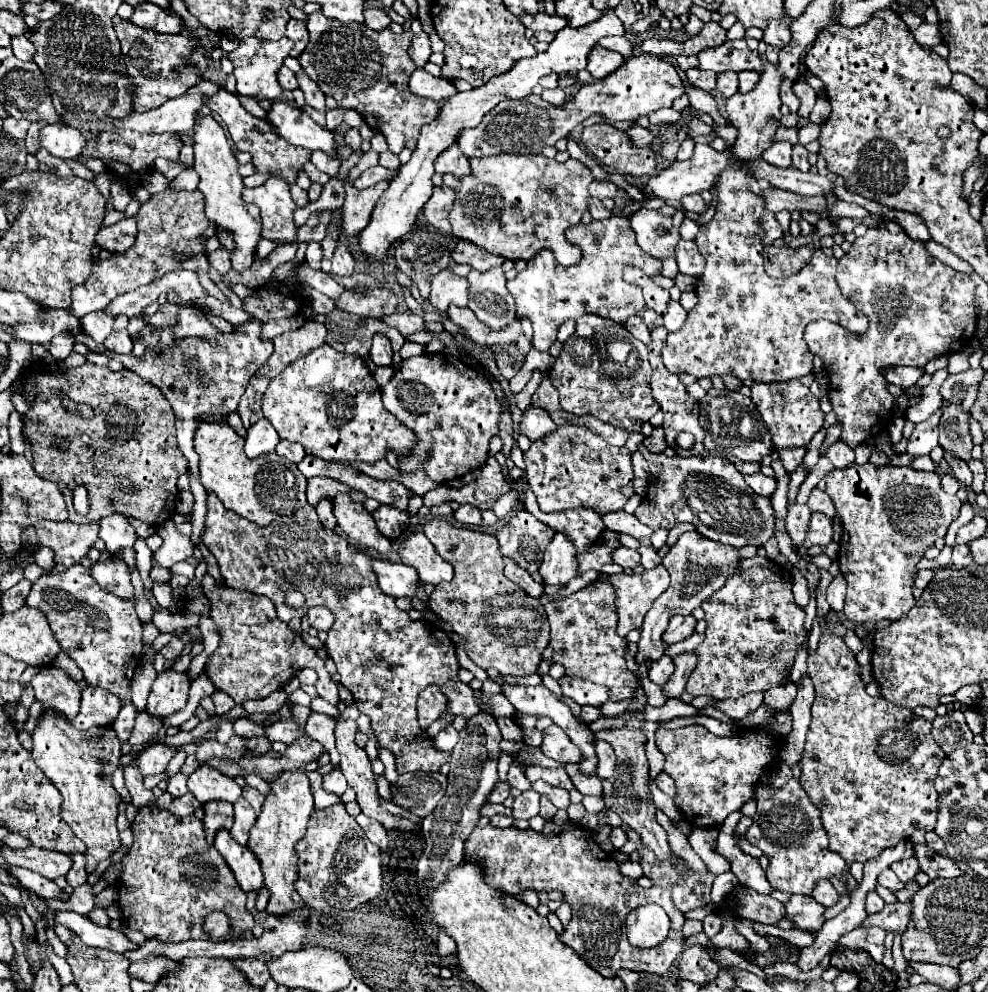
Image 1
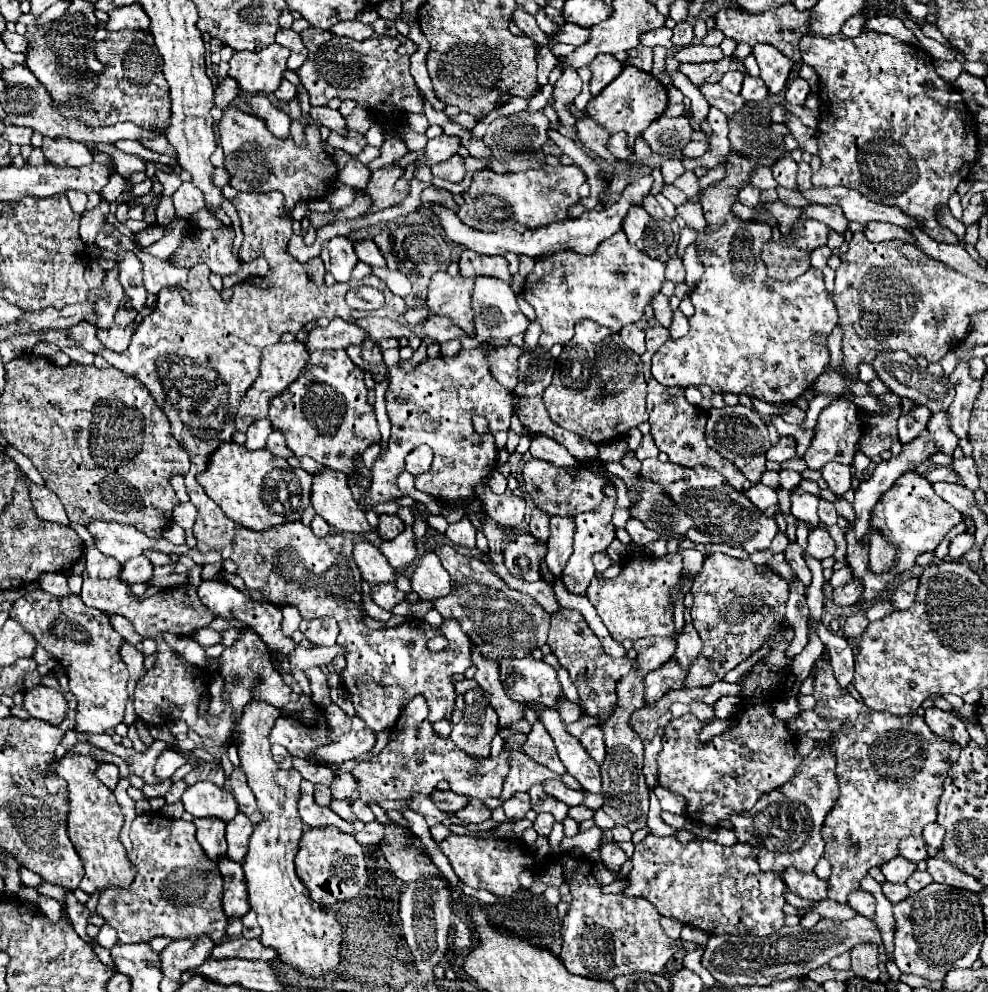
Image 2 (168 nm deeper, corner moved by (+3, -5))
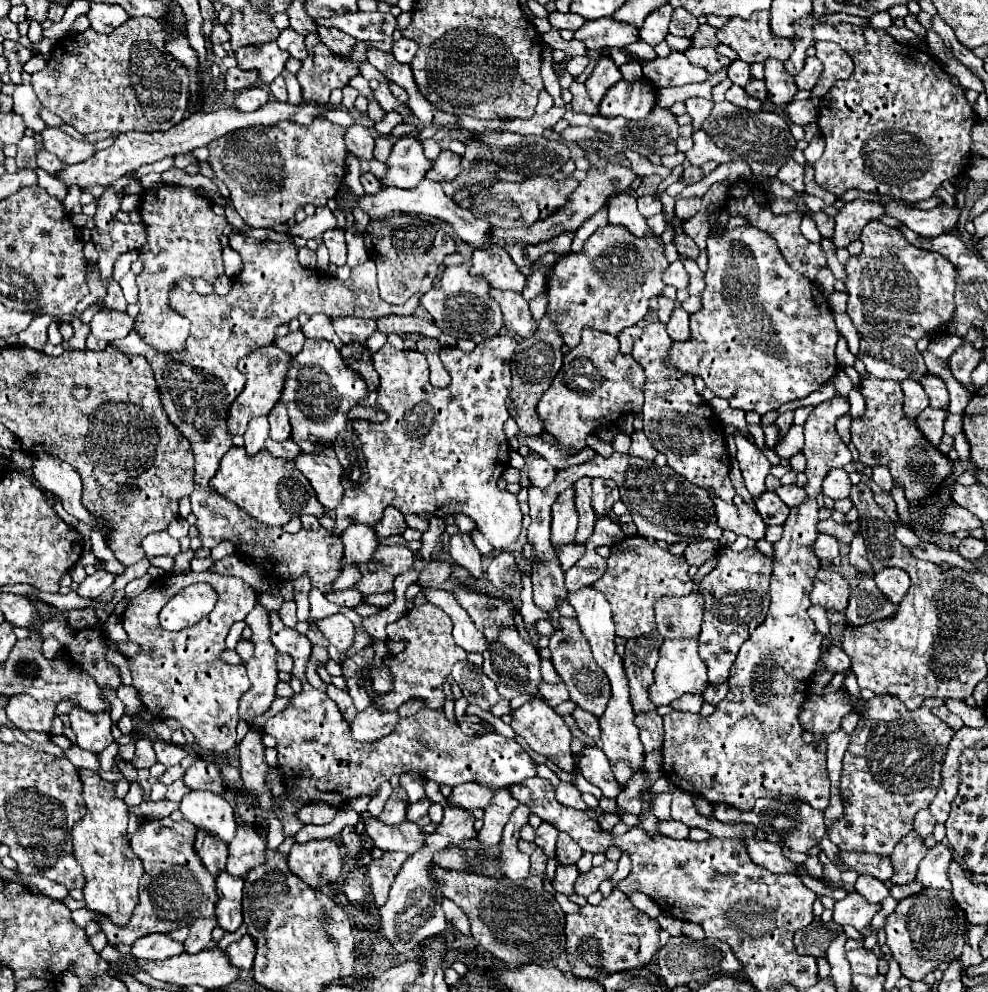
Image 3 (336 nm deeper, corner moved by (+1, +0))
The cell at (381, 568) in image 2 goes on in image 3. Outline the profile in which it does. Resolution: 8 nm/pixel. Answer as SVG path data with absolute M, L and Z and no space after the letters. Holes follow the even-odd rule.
M350 525L342 533L344 563L370 563L378 549L378 537L370 525Z

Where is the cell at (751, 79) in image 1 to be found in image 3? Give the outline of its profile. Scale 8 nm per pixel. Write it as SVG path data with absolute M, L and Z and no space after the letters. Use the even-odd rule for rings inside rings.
M754 79L754 81L750 81L744 89L746 89L748 95L760 99L762 103L768 99L768 97L766 97L766 87L764 87L764 81L762 81L762 79Z

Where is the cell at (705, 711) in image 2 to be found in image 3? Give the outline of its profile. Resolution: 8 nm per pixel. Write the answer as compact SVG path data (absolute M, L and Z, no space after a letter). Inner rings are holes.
M682 695L680 699L676 699L676 703L670 703L674 709L678 711L690 711L690 713L700 713L704 699L702 695Z

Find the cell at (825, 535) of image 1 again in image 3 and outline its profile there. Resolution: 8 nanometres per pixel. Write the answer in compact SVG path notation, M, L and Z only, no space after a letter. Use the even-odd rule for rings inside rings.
M818 533L814 545L812 545L814 553L818 559L826 559L826 561L832 561L834 557L838 557L840 553L840 543L836 537L832 535L826 535L826 533Z

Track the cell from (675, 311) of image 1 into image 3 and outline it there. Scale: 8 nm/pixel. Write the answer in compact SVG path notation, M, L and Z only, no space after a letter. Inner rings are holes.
M682 307L674 309L674 313L672 313L672 317L670 317L668 325L666 325L668 327L668 335L672 337L672 341L684 341L684 339L690 337L688 319L690 319L690 315Z

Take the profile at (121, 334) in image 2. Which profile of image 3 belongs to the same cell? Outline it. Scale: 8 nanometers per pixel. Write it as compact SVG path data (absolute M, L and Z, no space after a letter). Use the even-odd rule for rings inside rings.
M102 311L96 313L90 321L90 329L98 339L114 341L126 337L134 327L134 319L128 313L118 311Z

